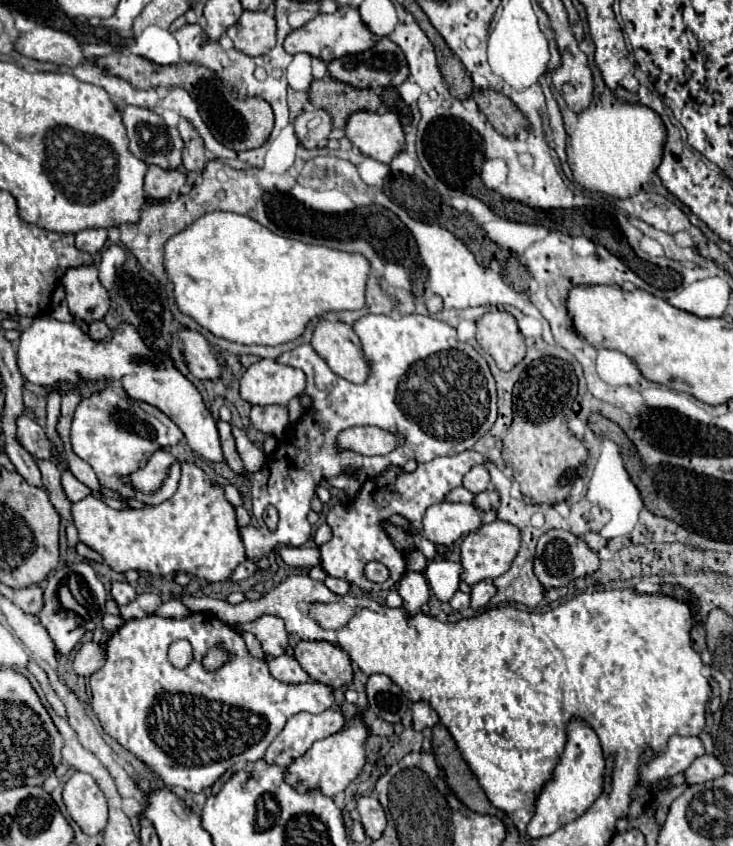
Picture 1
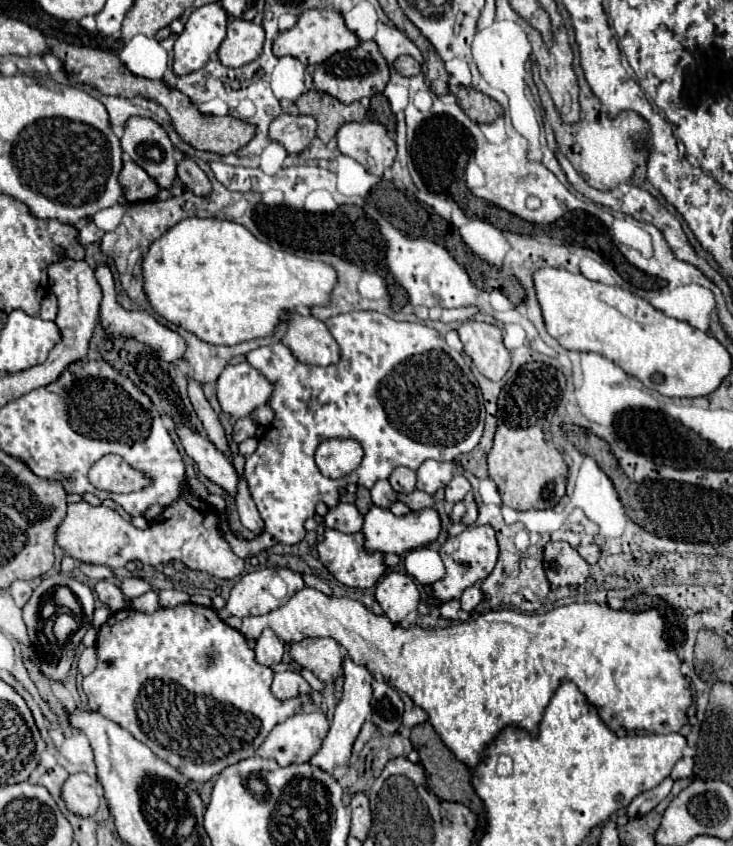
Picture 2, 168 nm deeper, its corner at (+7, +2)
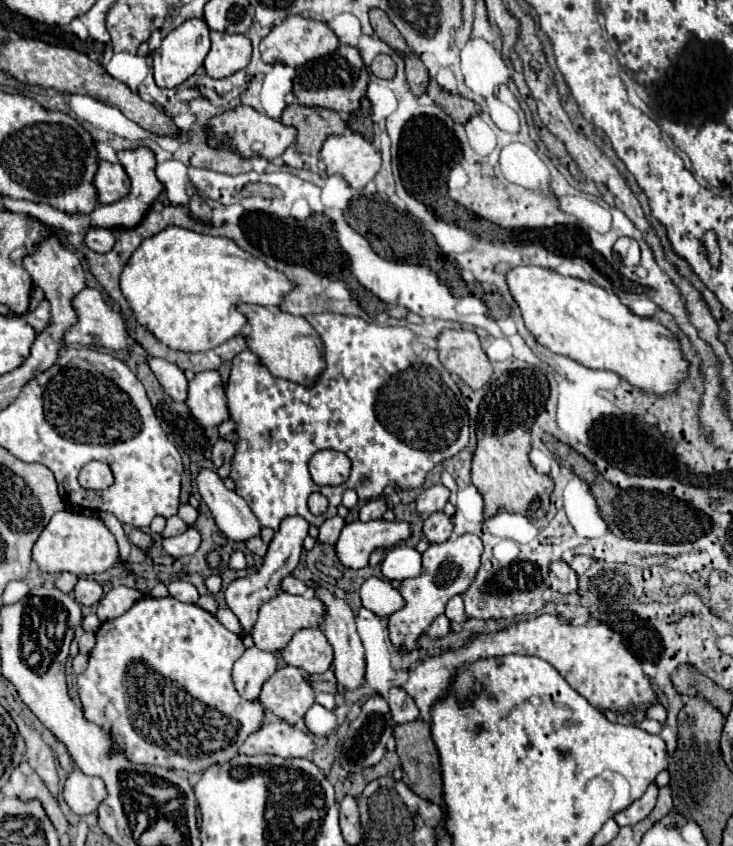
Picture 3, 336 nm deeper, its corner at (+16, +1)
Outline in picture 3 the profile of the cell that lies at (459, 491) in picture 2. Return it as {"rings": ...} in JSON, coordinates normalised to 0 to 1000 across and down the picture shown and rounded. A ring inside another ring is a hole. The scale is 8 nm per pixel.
{"rings":[[[598,571],[598,573],[589,573],[584,578],[578,578],[570,587],[568,587],[568,604],[573,609],[587,609],[587,606],[595,606],[595,604],[603,604],[608,592],[614,587],[614,580]]]}

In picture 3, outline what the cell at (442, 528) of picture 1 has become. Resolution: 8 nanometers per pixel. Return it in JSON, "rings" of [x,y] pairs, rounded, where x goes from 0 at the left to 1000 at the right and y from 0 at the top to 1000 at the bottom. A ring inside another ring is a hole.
{"rings":[[[483,616],[472,621],[456,644],[458,661],[475,673],[494,673],[510,649],[527,649],[559,635],[559,621],[551,616]]]}

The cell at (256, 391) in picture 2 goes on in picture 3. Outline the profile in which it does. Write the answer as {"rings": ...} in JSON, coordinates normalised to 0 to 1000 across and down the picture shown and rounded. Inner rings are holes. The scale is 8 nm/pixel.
{"rings":[[[276,439],[256,453],[254,479],[259,488],[278,502],[295,505],[314,493],[308,479],[308,462],[297,439]]]}

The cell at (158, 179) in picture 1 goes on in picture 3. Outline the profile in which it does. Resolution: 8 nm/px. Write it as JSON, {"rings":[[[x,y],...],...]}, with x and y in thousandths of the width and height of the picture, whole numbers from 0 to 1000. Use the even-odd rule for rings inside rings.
{"rings":[[[136,190],[131,209],[126,216],[131,221],[131,235],[136,242],[156,240],[177,226],[175,207],[169,204],[169,197],[164,193]]]}

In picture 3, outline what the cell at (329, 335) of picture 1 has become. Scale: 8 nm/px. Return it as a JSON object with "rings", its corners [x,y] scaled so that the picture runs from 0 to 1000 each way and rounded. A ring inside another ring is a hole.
{"rings":[[[325,361],[327,370],[333,370],[341,394],[336,396],[338,415],[349,417],[355,431],[363,431],[363,436],[382,448],[393,448],[398,453],[423,453],[428,450],[445,434],[442,429],[442,413],[437,396],[426,389],[426,384],[409,375],[396,372],[387,368],[379,368],[377,363],[352,363],[352,361]]]}

